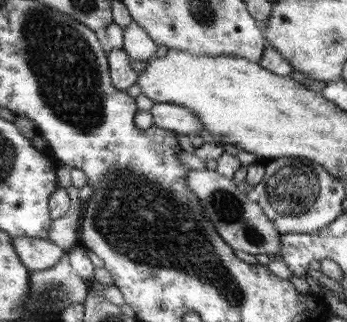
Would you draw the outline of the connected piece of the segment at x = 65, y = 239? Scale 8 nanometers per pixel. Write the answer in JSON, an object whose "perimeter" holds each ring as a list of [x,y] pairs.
{"perimeter":[[[73,185],[66,189],[70,196],[70,207],[67,213],[52,222],[52,232],[47,238],[60,246],[61,249],[69,250],[79,242],[78,231],[82,219],[84,200],[79,198],[79,189]]]}

